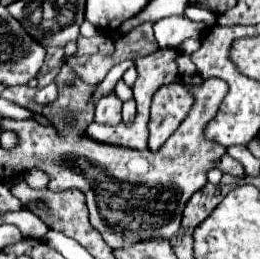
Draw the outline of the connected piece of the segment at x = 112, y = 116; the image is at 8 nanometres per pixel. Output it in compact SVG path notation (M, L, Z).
M116 94L104 96L104 98L96 104L94 122L100 122L100 124L120 124L120 122L122 122L120 108L122 108L122 102L120 102L120 98L118 98Z

